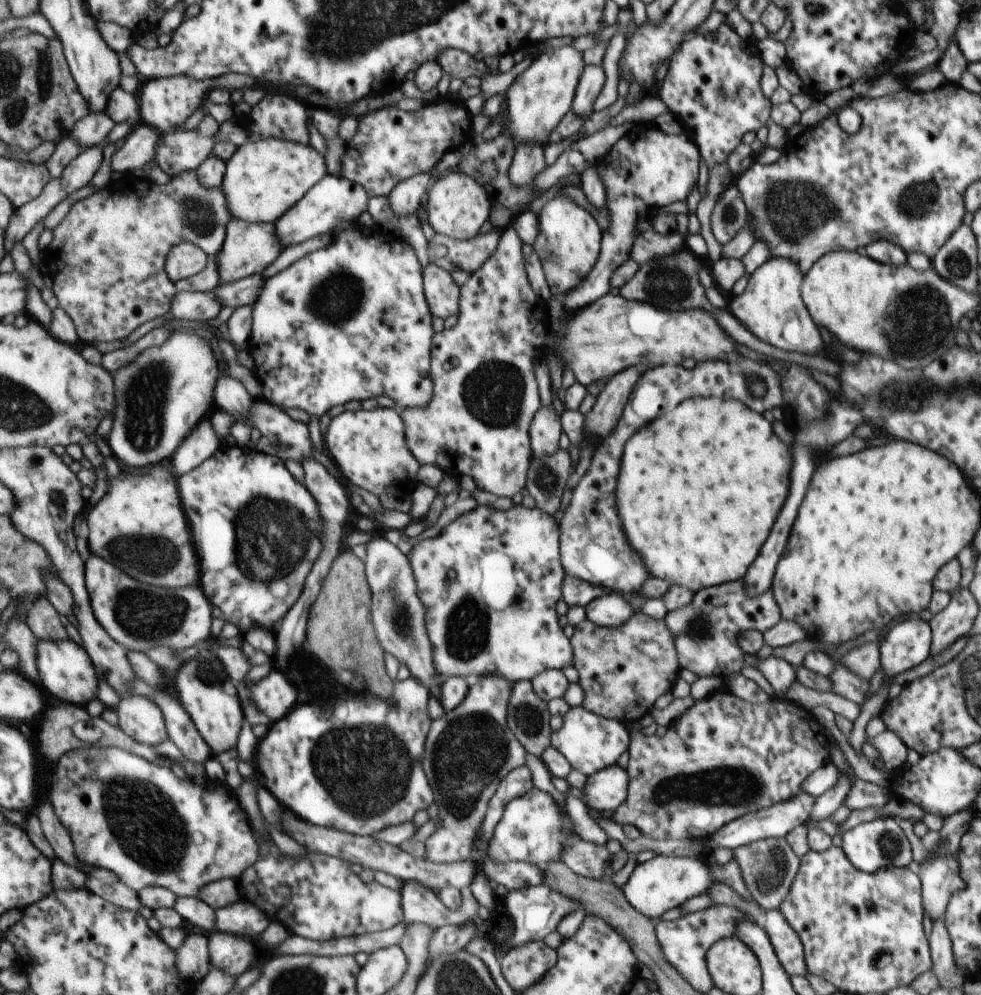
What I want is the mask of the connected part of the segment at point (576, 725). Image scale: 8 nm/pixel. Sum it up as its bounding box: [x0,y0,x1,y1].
[551,706,628,776]

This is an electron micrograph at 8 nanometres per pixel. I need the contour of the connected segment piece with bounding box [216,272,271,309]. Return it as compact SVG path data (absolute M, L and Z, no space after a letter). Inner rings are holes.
M262 274L254 275L232 284L221 284L216 290L217 296L224 307L240 309L259 302L270 277Z

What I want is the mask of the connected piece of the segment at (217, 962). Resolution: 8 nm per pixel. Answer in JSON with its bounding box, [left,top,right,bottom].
[210,932,256,977]

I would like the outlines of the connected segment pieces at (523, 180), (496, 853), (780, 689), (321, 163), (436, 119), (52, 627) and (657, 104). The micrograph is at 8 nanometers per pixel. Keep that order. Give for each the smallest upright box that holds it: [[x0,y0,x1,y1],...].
[[509,142,545,186],[487,786,576,869],[756,655,798,699],[223,140,328,224],[342,97,472,198],[26,596,74,640],[608,95,671,126]]

